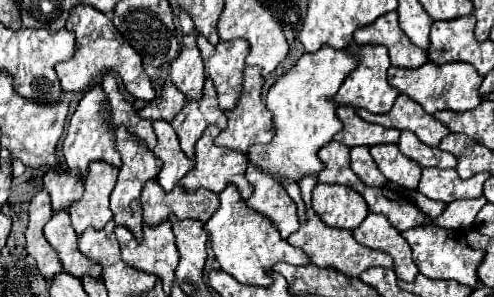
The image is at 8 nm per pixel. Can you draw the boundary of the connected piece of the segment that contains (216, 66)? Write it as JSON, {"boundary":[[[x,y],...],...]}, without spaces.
{"boundary":[[[197,37],[197,47],[201,51],[203,57],[203,65],[205,65],[205,77],[213,81],[215,89],[217,89],[217,99],[219,99],[219,107],[223,111],[235,109],[241,97],[241,85],[243,85],[243,69],[245,69],[245,57],[249,53],[249,45],[247,41],[221,41],[219,45],[211,45],[205,37]]]}

